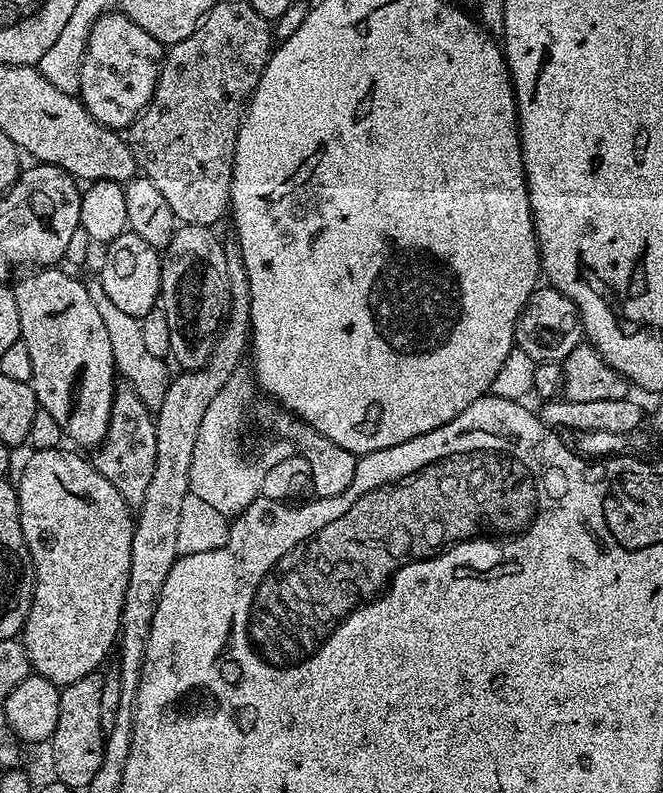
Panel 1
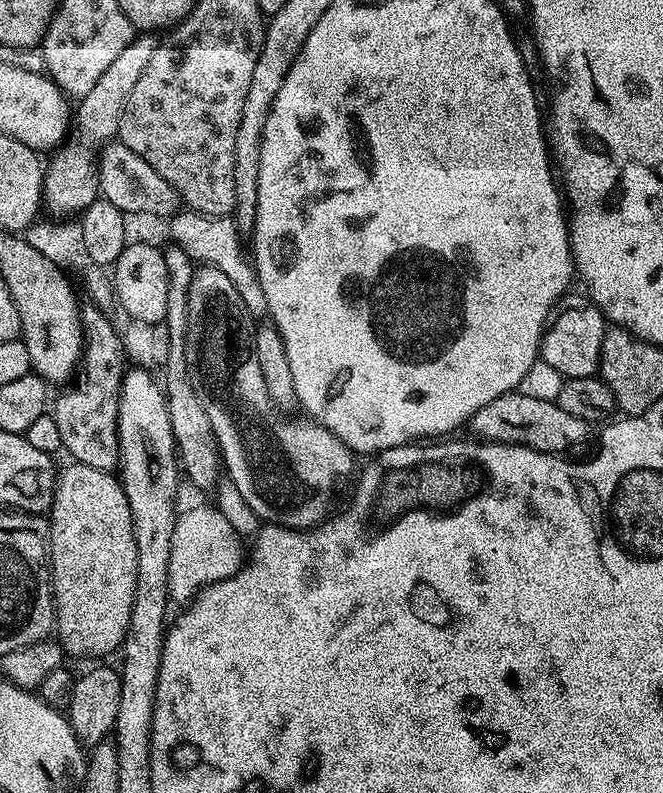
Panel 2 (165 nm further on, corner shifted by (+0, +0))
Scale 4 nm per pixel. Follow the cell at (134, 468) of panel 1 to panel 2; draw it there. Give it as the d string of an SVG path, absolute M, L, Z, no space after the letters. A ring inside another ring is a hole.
M88 302L83 305L84 355L79 373L80 385L57 400L55 397L50 408L50 415L54 422L58 422L58 434L62 434L63 451L68 451L75 463L103 472L112 472L120 462L120 438L116 433L116 424L120 410L120 388L126 371L124 340L108 319L107 315L97 311L95 304Z

